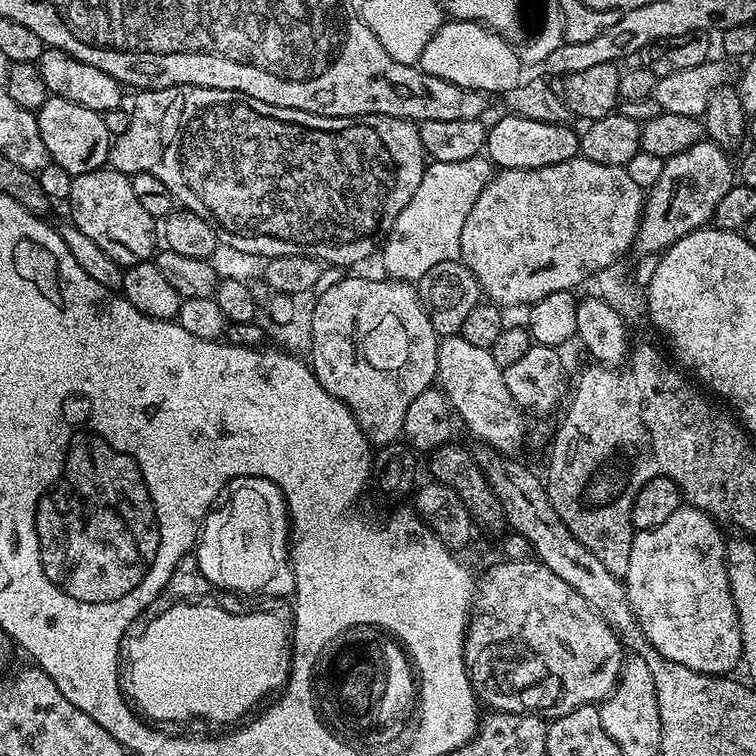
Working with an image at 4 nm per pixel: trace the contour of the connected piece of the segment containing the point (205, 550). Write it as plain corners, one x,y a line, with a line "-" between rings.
239,476
230,481
222,503
204,517
194,555
213,589
244,598
291,597
296,591
296,573
290,559
288,502
280,488
261,476

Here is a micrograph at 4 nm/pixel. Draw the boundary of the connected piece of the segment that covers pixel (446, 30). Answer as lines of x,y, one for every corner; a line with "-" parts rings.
448,20
440,25
426,49
420,55
419,67
424,73
432,77
442,78
443,81
453,82
454,85
462,86
464,89
472,89
477,94
492,92
497,96
503,96
523,81
524,64
519,51
509,45
511,44
500,33
496,33
484,25
471,20

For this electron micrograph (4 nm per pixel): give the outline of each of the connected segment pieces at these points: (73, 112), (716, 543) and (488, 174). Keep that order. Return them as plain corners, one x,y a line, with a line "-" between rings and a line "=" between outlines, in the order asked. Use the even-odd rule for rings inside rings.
49,95
48,101
36,113
36,121
42,142
46,142
49,161
62,166
62,170
66,170
72,177
93,172
108,164
114,137
110,130
106,130
101,113
86,110
86,106
78,106
78,102
70,102
61,96
=
682,506
674,510
662,526
633,535
628,551
628,569
622,578
638,625
658,654
670,658
670,662
678,662
678,666
688,666
690,670
711,676
731,673
731,668
741,663
742,654
742,634
724,561
726,540
720,537
720,531
721,525
702,510
=
483,155
462,162
432,160
424,169
418,190
414,190
414,198
406,202
406,210
398,214
382,245
379,256
388,271
385,273
393,280
419,282
426,270
438,266
438,262
460,260
462,226
466,226
466,218
470,210
474,210
478,194
482,194
493,175
494,165

